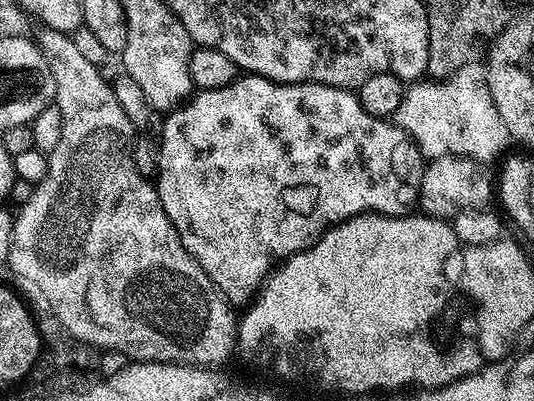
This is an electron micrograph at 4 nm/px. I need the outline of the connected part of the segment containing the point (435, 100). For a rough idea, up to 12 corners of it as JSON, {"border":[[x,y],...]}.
{"border":[[482,62],[412,82],[393,114],[424,160],[491,165],[507,126]]}

